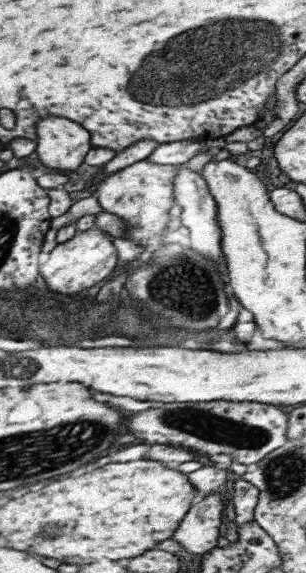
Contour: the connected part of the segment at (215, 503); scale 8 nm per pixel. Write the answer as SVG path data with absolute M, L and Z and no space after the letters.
M209 493L199 504L195 504L185 514L181 526L175 530L172 539L181 544L183 550L191 554L205 554L217 547L221 534L221 518L225 502L221 493Z

